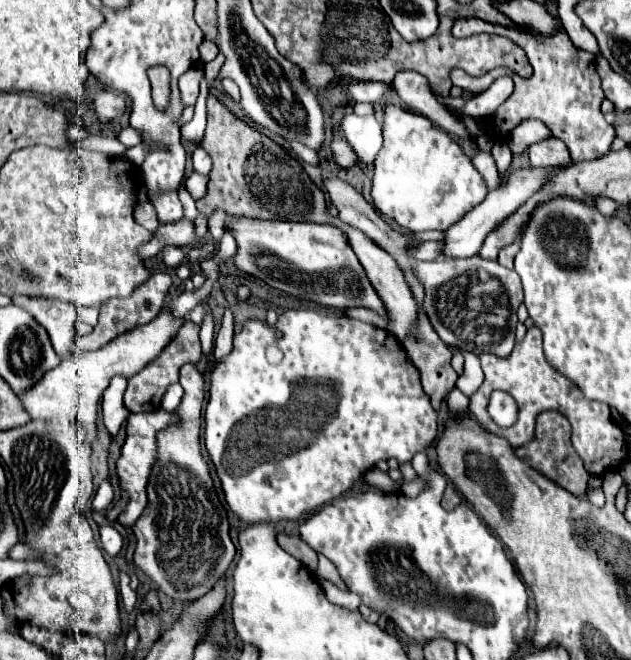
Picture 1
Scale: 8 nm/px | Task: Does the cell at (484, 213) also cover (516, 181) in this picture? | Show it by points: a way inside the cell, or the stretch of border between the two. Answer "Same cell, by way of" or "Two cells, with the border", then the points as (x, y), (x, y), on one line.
Same cell, by way of (505, 201)

